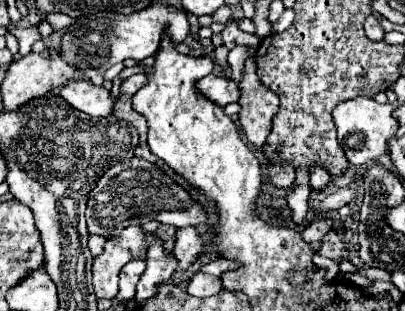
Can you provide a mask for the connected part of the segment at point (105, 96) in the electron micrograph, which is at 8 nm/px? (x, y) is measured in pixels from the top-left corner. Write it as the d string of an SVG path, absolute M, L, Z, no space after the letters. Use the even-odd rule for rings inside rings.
M70 81L62 87L60 97L70 103L74 109L84 111L92 117L106 117L112 111L110 91L104 87L96 87L90 81Z

